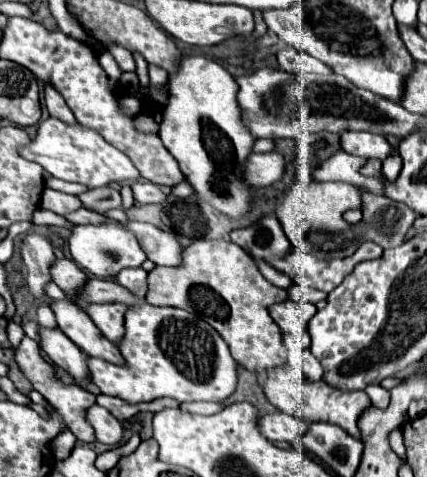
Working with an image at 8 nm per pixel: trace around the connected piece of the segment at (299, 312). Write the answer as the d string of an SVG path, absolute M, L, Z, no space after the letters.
M283 301L269 307L273 321L281 327L283 341L289 351L305 351L311 347L309 321L317 313L317 307L311 303Z

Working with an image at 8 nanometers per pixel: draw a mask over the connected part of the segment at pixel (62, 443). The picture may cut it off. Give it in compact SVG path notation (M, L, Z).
M63 433L61 437L57 437L57 441L53 441L51 443L51 447L53 447L53 455L55 455L55 459L67 459L69 455L71 455L71 451L73 451L73 447L75 447L75 435L73 433Z

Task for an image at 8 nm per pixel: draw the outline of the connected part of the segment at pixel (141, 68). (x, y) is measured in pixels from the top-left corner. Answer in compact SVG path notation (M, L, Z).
M133 53L133 57L135 59L135 63L137 63L135 73L137 73L137 77L139 77L139 83L141 83L143 87L149 87L149 69L147 69L145 59L143 59L142 55L139 53Z

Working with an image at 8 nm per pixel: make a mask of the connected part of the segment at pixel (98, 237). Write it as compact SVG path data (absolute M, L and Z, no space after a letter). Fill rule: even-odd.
M99 223L99 225L77 225L71 229L69 235L69 251L73 261L89 271L95 277L101 279L109 279L109 277L117 277L117 273L121 269L129 269L129 267L141 267L143 261L147 259L143 249L139 247L137 239L133 237L133 233L123 225L123 223Z

